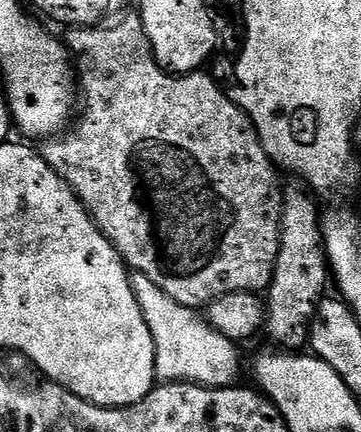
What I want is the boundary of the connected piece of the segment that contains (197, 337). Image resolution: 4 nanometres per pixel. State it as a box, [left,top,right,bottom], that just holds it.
[129,272,241,388]

